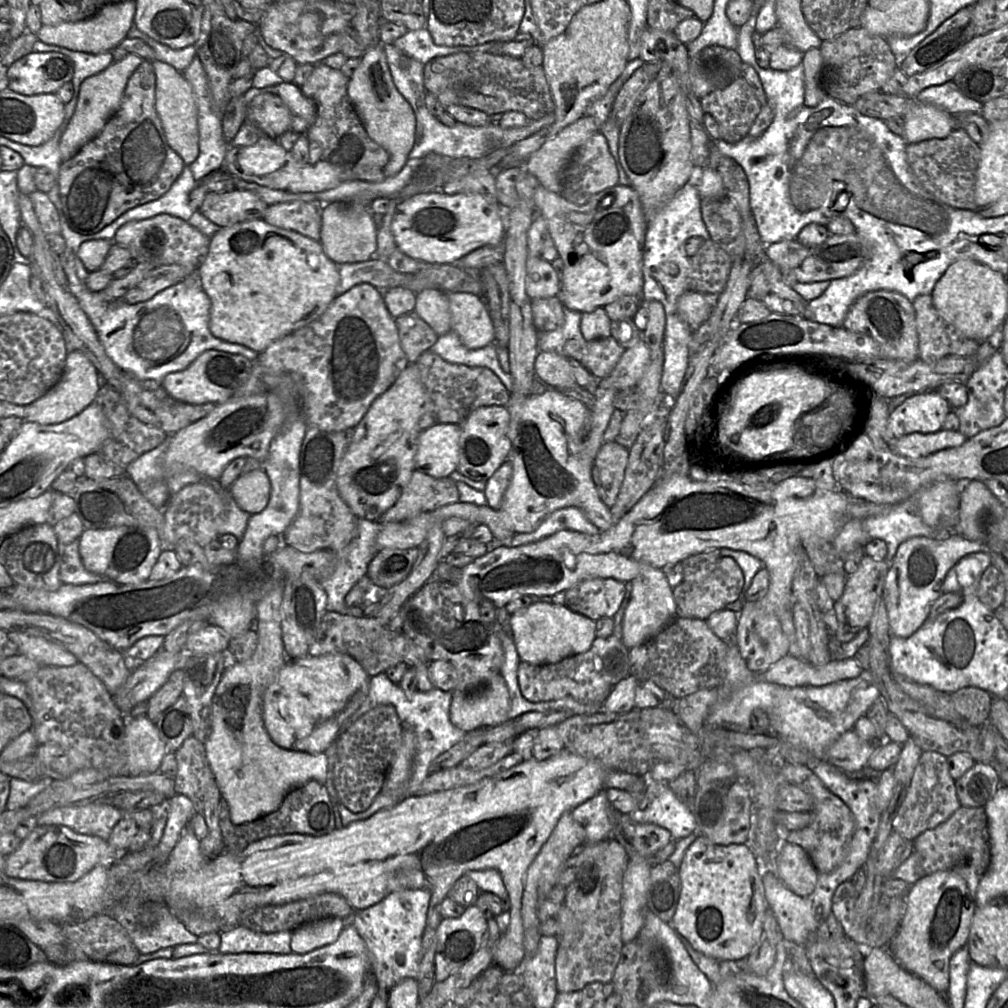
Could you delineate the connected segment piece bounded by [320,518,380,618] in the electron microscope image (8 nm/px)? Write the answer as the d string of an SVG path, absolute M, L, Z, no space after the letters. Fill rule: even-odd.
M358 518L356 535L353 540L342 550L335 552L337 554L337 560L333 572L320 581L321 587L327 594L327 611L350 615L356 618L363 617L363 609L346 606L345 597L353 586L367 575L368 566L377 553L376 537L379 529L380 524L378 522Z

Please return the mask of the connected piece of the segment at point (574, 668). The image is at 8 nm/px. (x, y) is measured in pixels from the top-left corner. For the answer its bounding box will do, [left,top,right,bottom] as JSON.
[518,635,630,703]

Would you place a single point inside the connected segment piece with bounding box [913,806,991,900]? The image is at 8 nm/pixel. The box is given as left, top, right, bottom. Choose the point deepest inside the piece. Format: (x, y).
(961, 844)

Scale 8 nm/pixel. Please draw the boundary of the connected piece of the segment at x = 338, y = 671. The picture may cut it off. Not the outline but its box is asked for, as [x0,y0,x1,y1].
[263,654,369,753]

